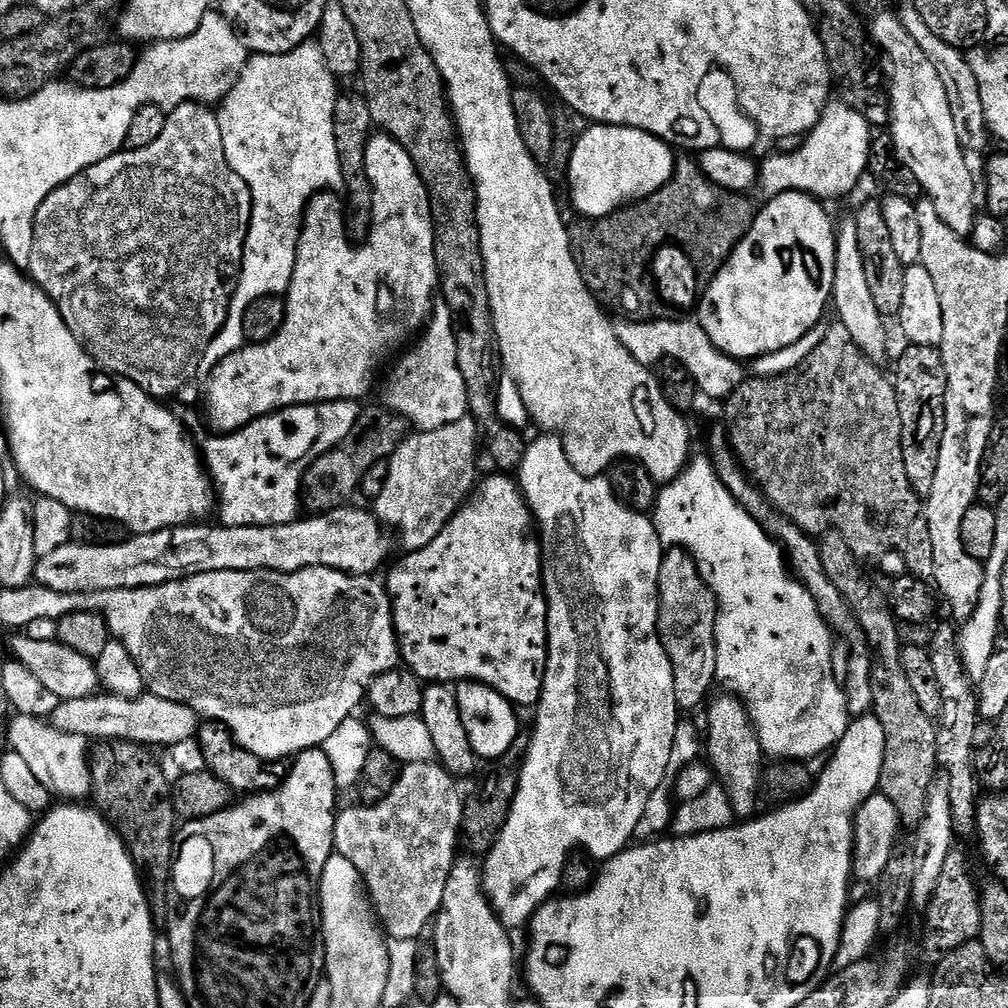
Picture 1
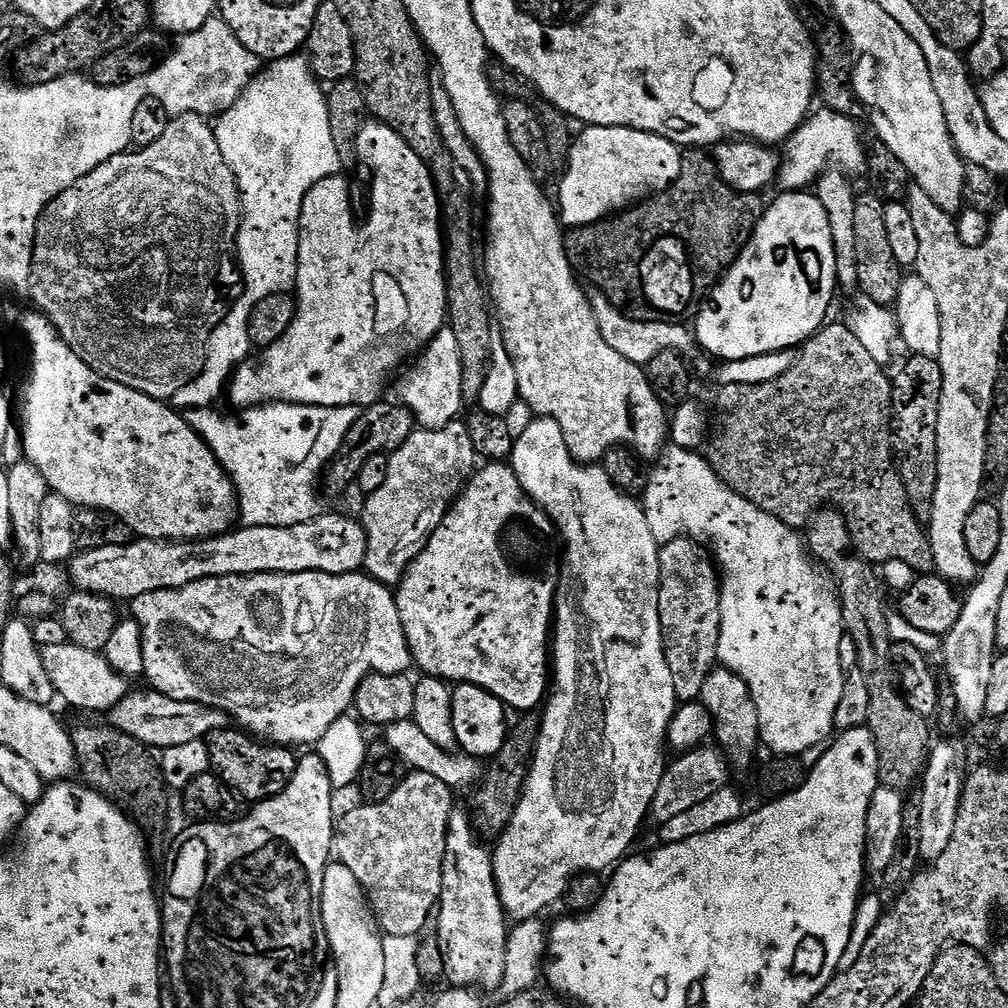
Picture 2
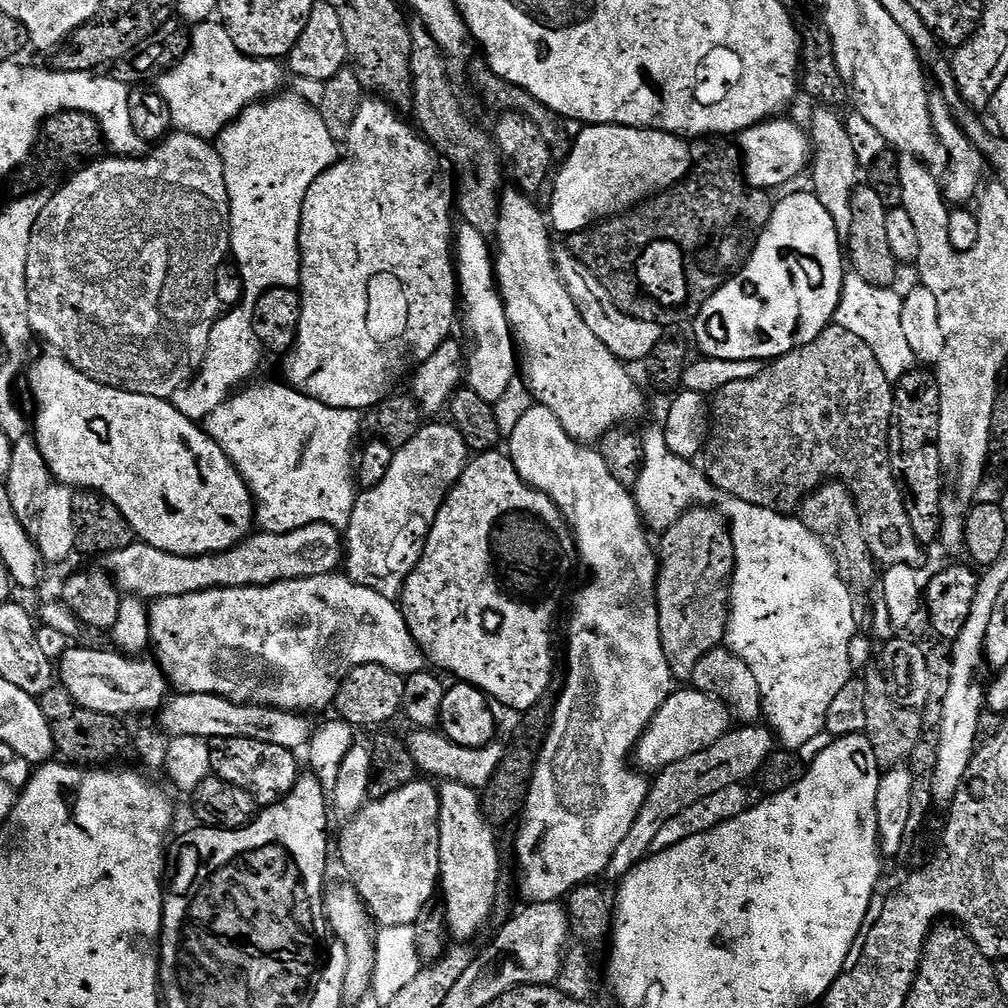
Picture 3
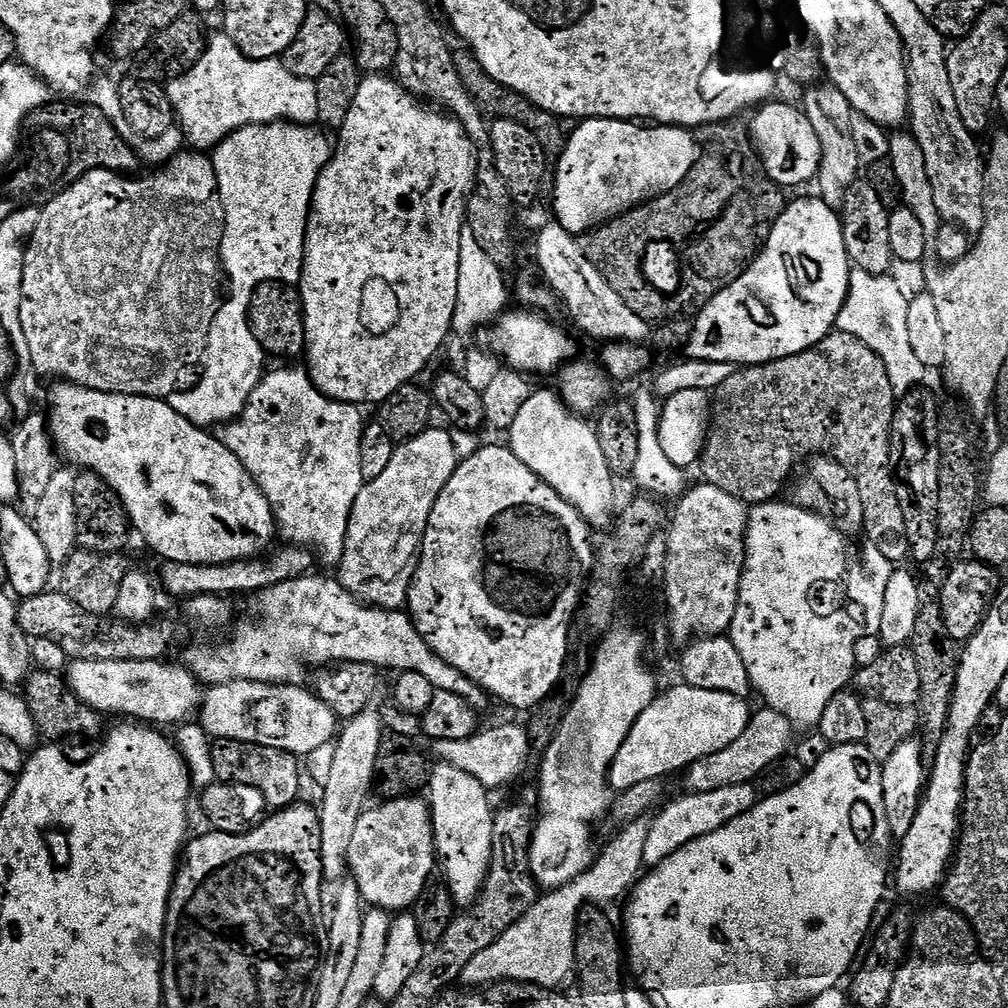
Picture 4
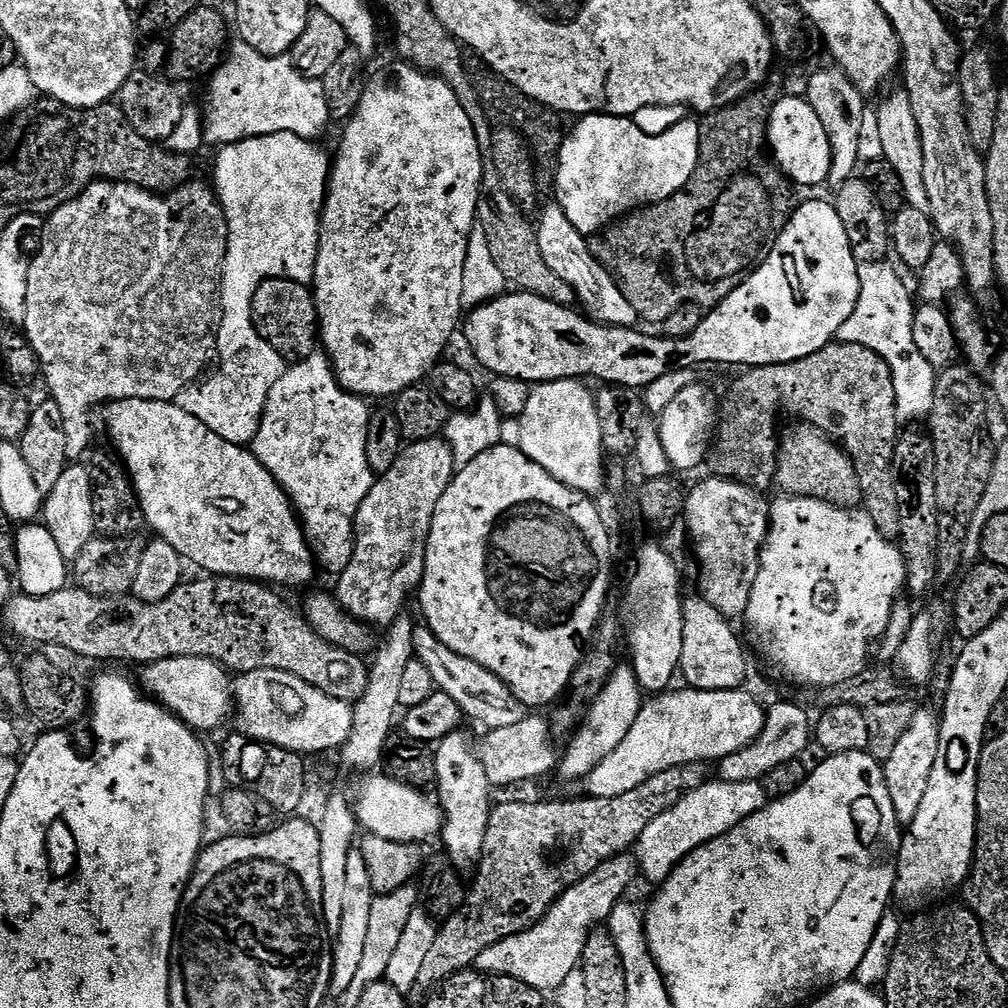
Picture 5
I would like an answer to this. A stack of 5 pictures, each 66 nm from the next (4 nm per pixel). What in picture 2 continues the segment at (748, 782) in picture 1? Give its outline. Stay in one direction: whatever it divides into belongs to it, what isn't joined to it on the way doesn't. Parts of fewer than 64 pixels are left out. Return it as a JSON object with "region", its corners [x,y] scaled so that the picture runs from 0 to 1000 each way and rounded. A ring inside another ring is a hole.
{"region":[[[711,661],[700,673],[700,681],[696,681],[693,697],[706,709],[708,734],[718,749],[731,763],[744,761],[750,738],[752,742],[755,737],[752,700],[744,688],[744,681],[740,681],[740,677],[736,677],[736,673],[732,673],[732,669],[724,664]]]}

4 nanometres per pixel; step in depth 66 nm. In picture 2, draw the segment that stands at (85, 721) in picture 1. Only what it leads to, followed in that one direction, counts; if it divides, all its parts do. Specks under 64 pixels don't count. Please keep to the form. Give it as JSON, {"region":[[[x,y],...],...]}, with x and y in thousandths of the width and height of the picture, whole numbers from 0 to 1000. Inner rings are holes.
{"region":[[[154,685],[147,686],[147,688],[141,687],[128,688],[128,690],[121,694],[117,700],[111,702],[107,708],[108,721],[121,724],[122,727],[129,728],[131,732],[136,732],[143,739],[151,744],[165,744],[173,740],[180,740],[196,734],[205,733],[205,730],[214,723],[222,723],[226,720],[226,711],[222,706],[214,702],[200,700],[199,697],[177,696],[176,693],[165,692],[159,687]]]}

